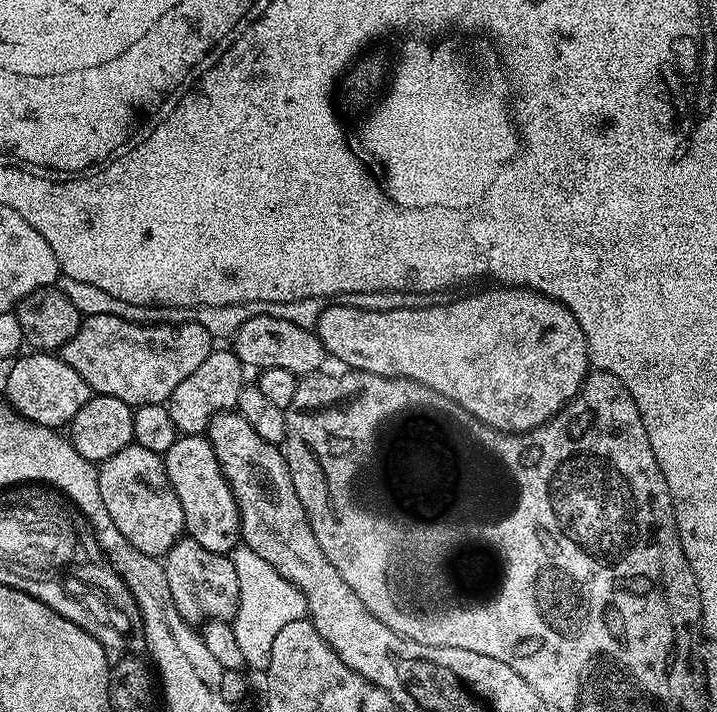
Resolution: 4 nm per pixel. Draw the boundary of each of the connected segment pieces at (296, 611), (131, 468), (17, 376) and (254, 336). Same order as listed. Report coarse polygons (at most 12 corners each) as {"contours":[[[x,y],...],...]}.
{"contours":[[[247,546],[230,555],[230,621],[249,669],[266,670],[278,630],[308,600]],[[134,442],[99,461],[122,538],[163,558],[185,535],[161,453]],[[51,351],[11,361],[7,403],[29,424],[71,425],[94,393]],[[251,318],[234,337],[249,369],[319,373],[326,361],[310,328]]]}

